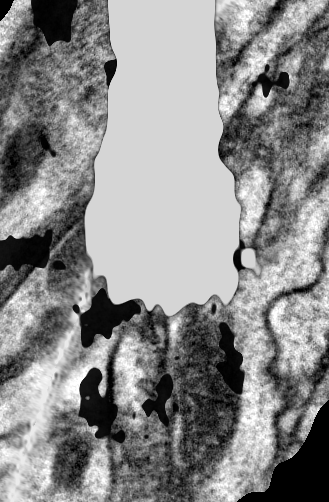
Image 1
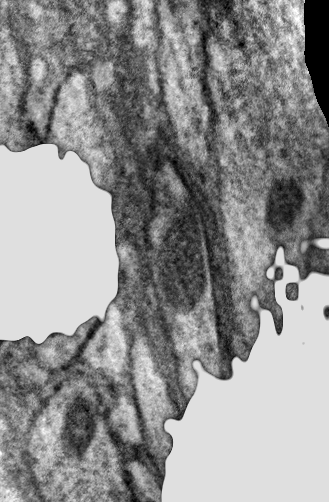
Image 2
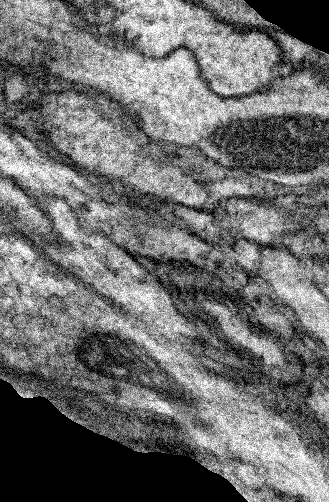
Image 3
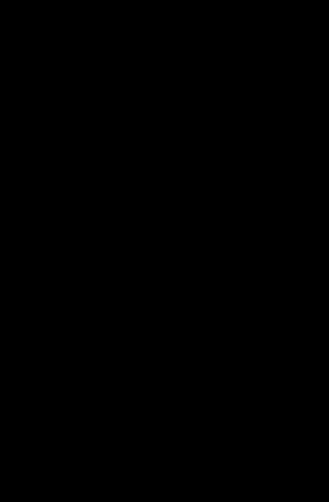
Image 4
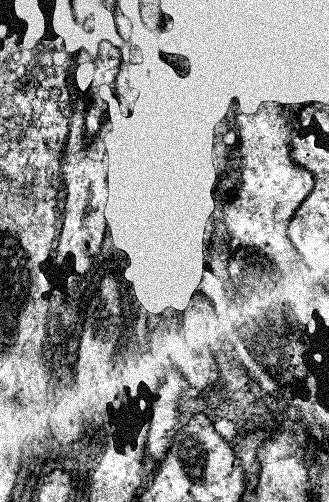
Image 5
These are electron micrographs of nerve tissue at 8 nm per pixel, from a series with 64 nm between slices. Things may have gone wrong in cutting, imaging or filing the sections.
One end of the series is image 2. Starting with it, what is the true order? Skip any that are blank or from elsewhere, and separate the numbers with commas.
2, 1, 5, 3

